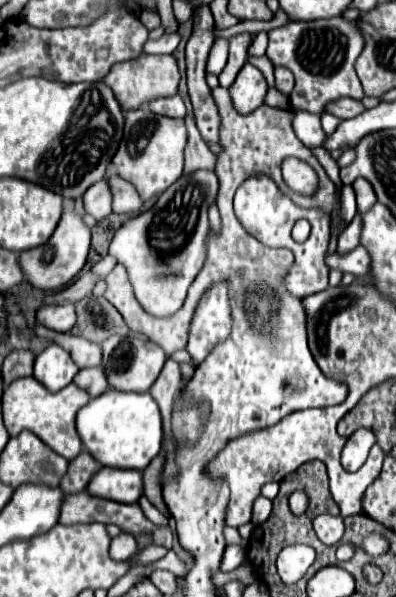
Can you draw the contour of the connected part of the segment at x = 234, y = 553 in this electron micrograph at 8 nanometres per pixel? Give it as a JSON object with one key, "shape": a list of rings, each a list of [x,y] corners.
{"shape":[[[226,546],[224,558],[222,558],[222,572],[232,572],[240,566],[242,560],[242,548],[240,546]]]}

